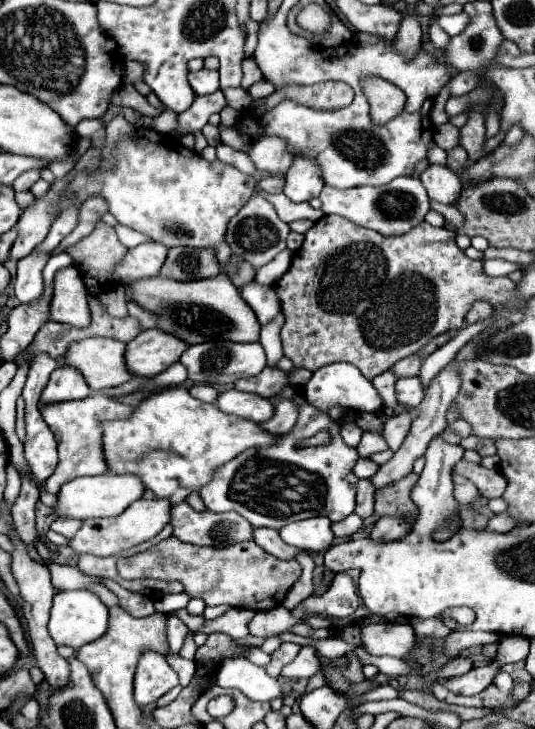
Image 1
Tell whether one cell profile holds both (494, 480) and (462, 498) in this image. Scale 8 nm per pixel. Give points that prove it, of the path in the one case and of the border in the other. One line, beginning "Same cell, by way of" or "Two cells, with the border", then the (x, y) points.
Two cells, with the border (453, 473), (457, 473), (461, 478), (470, 480), (471, 484), (478, 488), (481, 496)

